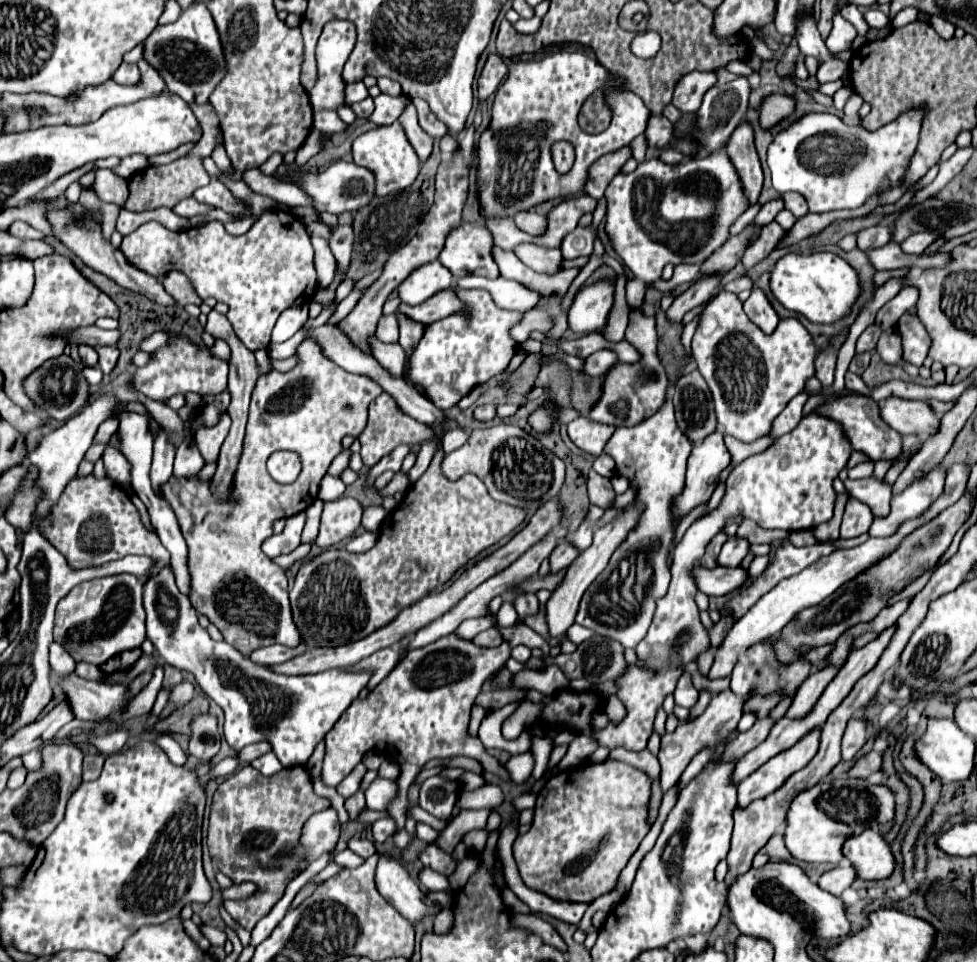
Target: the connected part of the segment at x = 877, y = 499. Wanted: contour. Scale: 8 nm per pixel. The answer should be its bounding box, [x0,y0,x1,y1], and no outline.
[844,476,892,518]

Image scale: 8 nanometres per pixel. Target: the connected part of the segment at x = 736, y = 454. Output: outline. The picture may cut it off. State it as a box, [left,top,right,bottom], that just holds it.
[720,434,770,481]

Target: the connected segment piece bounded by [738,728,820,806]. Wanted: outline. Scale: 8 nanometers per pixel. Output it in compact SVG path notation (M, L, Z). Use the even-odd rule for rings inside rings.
M820 728L806 734L790 750L762 764L754 774L750 774L750 778L744 778L738 784L738 804L748 806L750 802L772 794L778 786L782 786L782 782L788 776L802 770L814 758L814 754L818 752L818 742L820 742Z

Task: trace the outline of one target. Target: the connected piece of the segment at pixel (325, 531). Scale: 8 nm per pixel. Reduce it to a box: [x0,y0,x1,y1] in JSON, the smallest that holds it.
[316,498,358,548]

